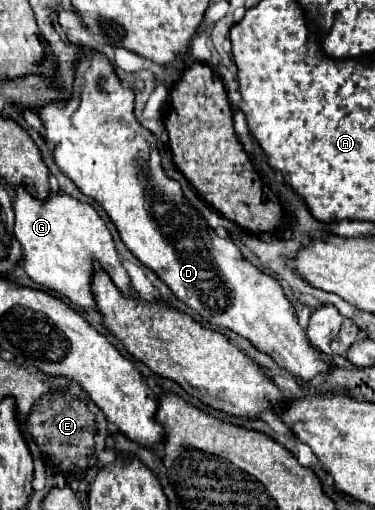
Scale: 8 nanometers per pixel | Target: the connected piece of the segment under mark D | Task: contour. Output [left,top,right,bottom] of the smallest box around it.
[38,51,330,381]

